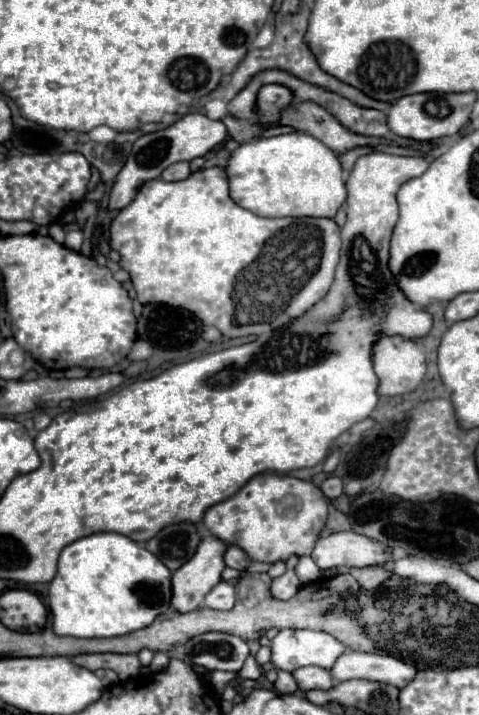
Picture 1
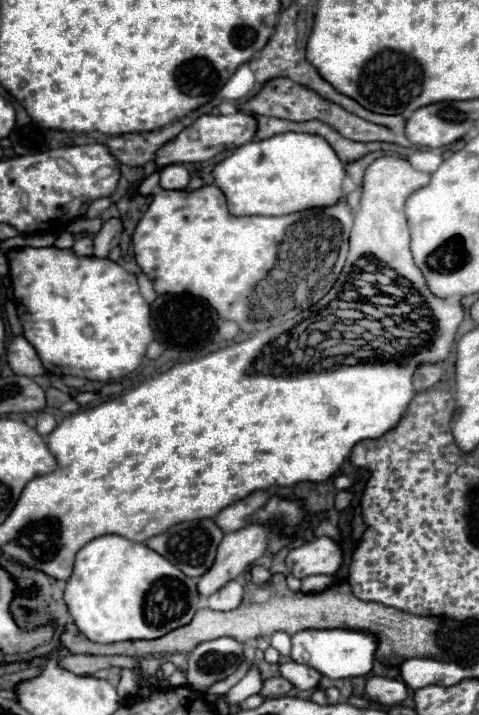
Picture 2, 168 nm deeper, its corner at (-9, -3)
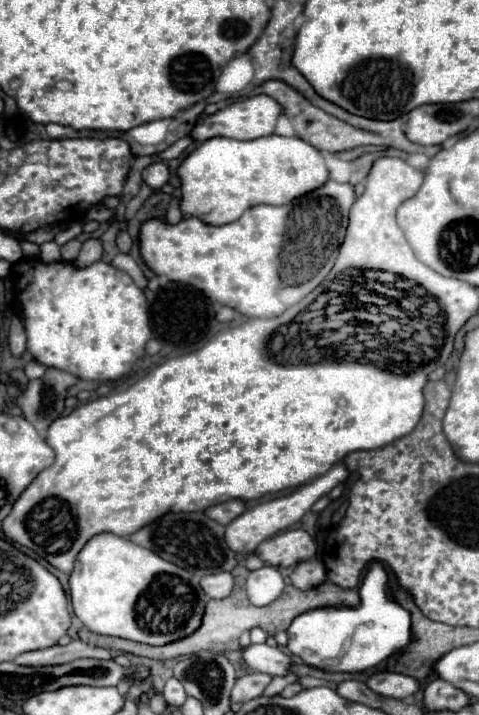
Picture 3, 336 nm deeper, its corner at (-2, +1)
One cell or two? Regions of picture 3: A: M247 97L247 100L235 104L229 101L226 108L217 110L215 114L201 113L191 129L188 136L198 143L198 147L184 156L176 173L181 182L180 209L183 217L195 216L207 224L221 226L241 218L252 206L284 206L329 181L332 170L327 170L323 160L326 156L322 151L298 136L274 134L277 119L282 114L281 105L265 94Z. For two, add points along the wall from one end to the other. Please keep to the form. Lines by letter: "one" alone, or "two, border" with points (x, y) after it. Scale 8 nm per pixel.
A: two, border (273, 133), (244, 140), (215, 136), (198, 143)

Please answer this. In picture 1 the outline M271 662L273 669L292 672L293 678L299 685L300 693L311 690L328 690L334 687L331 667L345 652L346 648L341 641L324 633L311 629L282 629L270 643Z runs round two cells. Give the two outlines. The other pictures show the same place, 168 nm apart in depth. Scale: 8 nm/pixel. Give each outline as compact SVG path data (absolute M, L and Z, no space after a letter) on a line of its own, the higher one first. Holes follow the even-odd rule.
M282 629L270 643L273 669L292 672L305 666L331 670L335 661L345 652L341 641L311 629Z
M316 666L300 667L292 671L293 678L299 685L300 693L311 690L328 690L334 687L330 670Z

